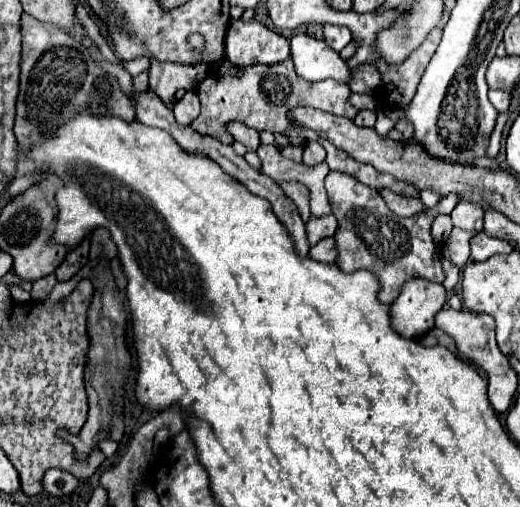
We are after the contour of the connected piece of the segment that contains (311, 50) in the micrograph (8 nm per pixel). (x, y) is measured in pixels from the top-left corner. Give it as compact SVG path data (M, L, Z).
M303 32L291 36L291 58L295 62L295 72L309 82L333 78L349 84L353 78L353 70L333 48Z

